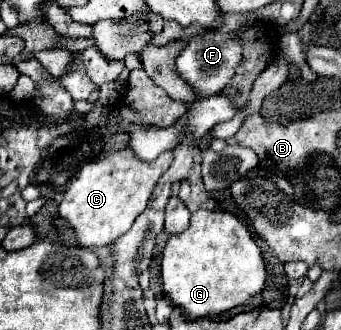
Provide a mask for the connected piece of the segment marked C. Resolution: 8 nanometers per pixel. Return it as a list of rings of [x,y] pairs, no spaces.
[[[118,150],[82,166],[58,204],[58,214],[76,232],[80,246],[110,246],[120,238],[146,208],[158,178],[170,168],[172,152],[164,152],[152,162],[138,160],[130,150]]]

